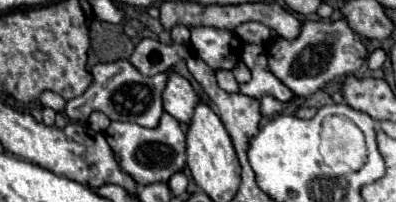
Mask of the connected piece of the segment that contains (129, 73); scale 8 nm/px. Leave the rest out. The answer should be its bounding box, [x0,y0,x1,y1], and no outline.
[65,59,169,127]

